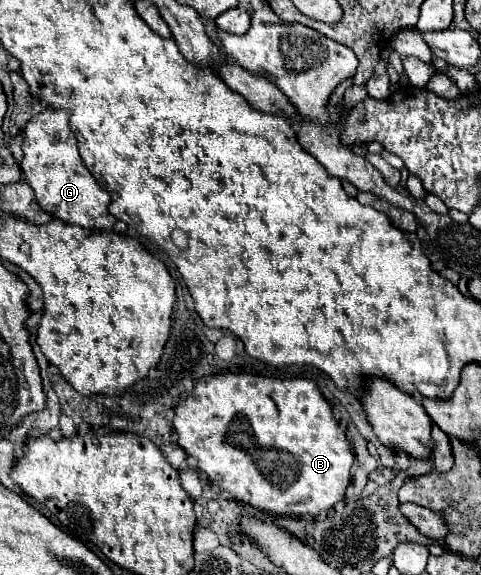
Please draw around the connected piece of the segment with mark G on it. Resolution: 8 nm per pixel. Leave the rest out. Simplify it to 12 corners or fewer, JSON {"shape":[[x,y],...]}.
{"shape":[[67,112],[23,128],[21,170],[39,206],[111,230],[111,196],[87,170]]}

